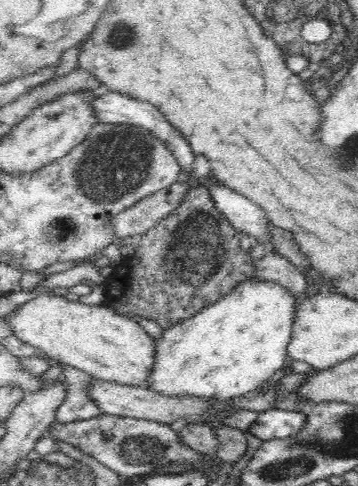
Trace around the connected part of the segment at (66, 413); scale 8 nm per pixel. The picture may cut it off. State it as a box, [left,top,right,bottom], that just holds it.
[56,364,103,423]

